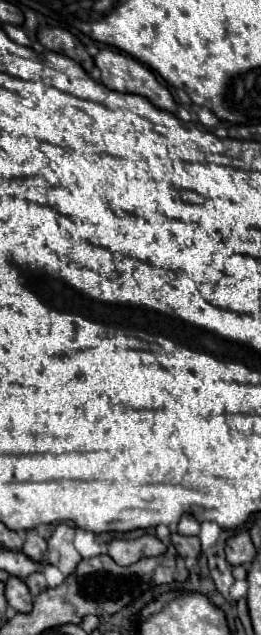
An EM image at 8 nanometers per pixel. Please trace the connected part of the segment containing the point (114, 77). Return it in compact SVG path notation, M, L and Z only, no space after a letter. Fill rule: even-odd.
M101 49L95 57L95 65L101 69L101 83L113 91L145 95L153 105L173 111L177 115L177 103L165 85L161 85L155 73L131 55L113 49Z

